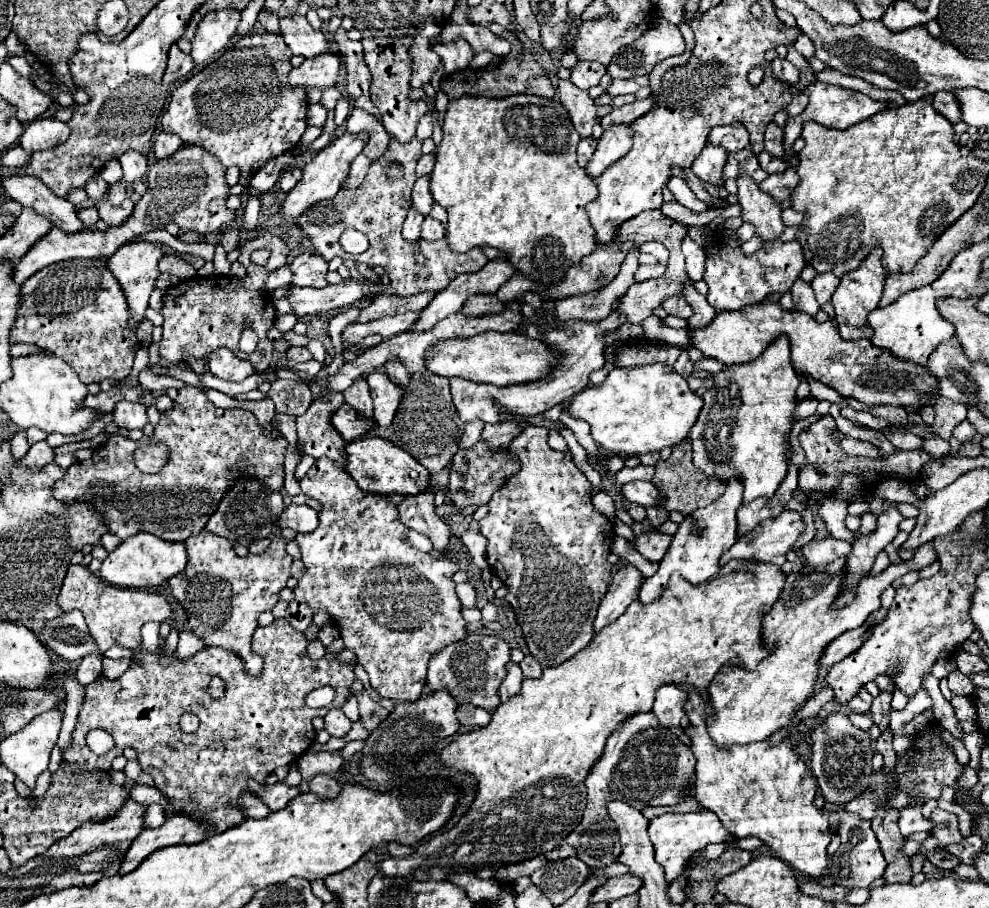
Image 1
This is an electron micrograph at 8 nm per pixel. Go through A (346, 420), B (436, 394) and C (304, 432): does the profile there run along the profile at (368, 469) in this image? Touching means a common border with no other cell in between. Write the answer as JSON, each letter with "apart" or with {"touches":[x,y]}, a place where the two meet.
{"A":{"touches":[356,438]},"B":{"touches":[411,456]},"C":{"touches":[345,455]}}

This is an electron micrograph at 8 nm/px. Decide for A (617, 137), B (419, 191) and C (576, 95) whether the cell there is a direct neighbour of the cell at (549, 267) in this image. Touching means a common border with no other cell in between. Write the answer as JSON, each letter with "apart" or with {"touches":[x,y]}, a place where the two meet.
{"A":{"touches":[587,175]},"B":{"touches":[429,188]},"C":{"touches":[568,115]}}

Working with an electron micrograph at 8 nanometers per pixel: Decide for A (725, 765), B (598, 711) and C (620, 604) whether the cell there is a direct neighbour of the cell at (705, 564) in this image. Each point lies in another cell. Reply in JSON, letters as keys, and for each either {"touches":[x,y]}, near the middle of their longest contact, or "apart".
{"A":"apart","B":{"touches":[684,579]},"C":{"touches":[639,587]}}

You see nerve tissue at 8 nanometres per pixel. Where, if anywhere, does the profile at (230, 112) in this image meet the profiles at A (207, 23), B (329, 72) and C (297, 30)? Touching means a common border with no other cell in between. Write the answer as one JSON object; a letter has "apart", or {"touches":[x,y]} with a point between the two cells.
{"A":{"touches":[224,50]},"B":{"touches":[291,83]},"C":{"touches":[286,44]}}

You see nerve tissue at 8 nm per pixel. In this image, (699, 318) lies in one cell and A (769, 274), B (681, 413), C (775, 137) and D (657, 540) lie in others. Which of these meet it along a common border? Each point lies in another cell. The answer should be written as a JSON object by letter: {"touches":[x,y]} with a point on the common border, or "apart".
{"A":{"touches":[710,304]},"B":"apart","C":"apart","D":"apart"}

